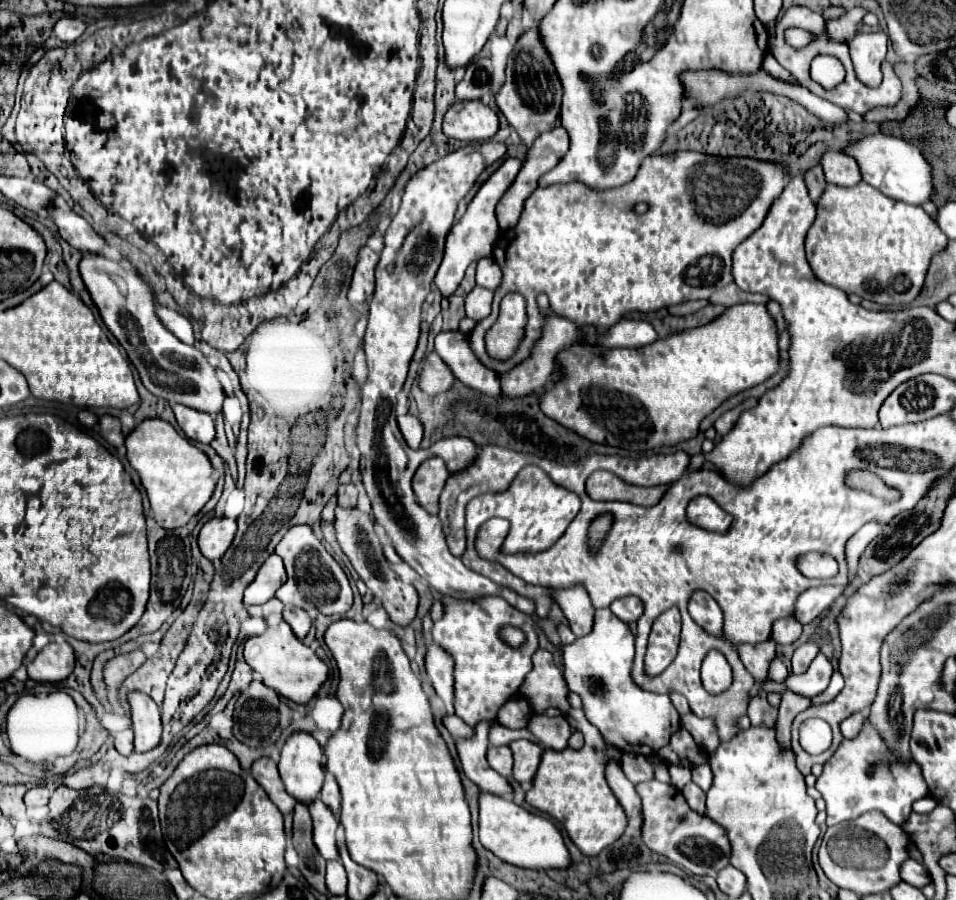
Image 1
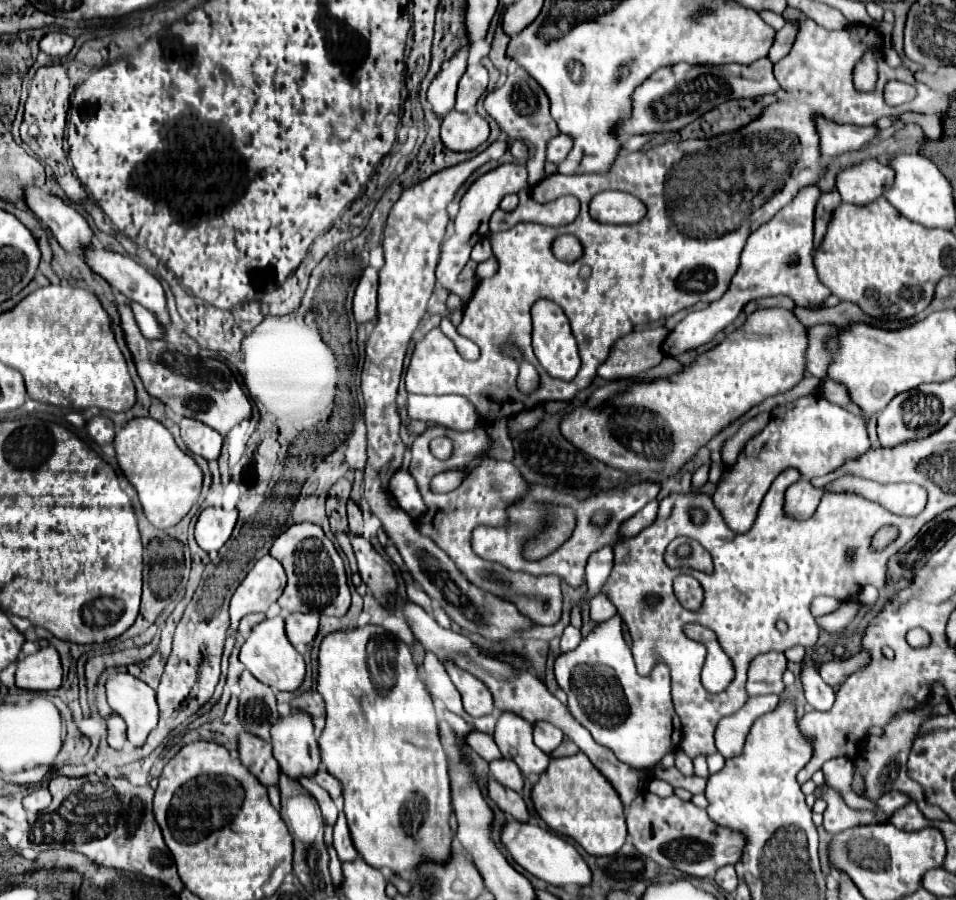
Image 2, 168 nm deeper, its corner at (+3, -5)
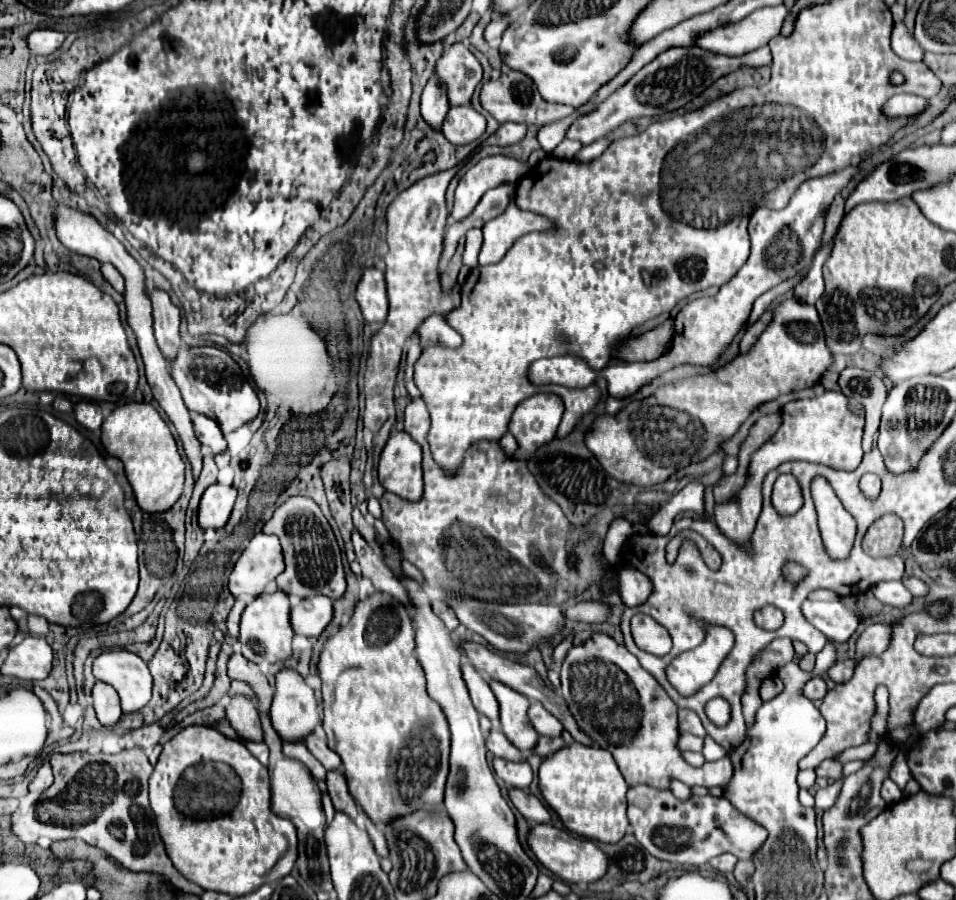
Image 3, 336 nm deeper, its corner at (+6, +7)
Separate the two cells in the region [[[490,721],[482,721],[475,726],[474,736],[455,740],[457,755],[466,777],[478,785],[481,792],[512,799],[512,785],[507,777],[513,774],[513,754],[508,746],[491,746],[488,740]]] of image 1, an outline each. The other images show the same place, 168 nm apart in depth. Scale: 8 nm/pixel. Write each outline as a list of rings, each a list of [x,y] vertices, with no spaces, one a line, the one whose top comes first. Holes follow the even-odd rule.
[[[490,721],[479,722],[475,726],[474,736],[455,740],[461,769],[472,783],[478,785],[481,792],[512,799],[512,785],[507,778],[496,773],[487,760],[490,725]]]
[[[488,746],[487,760],[490,767],[502,775],[502,777],[512,777],[513,774],[513,754],[508,746]]]

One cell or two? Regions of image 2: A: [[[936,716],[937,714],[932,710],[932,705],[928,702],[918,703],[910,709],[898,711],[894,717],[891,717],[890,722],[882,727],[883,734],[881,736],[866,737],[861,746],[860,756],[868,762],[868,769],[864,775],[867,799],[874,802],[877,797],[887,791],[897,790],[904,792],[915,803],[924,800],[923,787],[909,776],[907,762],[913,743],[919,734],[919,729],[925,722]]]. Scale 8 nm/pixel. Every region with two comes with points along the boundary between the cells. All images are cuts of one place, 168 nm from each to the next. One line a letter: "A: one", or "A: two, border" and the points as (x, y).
A: one

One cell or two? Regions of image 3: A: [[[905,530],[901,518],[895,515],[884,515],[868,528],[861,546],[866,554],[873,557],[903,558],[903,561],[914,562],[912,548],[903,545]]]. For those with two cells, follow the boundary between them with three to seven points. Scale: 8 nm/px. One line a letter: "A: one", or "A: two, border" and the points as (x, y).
A: one

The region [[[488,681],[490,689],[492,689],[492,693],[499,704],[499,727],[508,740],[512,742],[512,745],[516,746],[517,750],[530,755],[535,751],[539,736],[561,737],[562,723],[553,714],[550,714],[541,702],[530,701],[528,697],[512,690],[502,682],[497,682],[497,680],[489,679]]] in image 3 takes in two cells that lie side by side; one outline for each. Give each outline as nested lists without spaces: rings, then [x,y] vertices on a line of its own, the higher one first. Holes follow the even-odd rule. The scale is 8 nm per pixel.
[[[493,679],[488,681],[499,704],[499,727],[501,731],[521,753],[532,754],[535,751],[536,743],[539,742],[539,735],[530,723],[527,714],[531,701],[528,697],[512,690],[502,682]]]
[[[531,701],[528,709],[528,718],[536,733],[545,737],[561,737],[563,732],[562,723],[547,708],[538,701]]]

